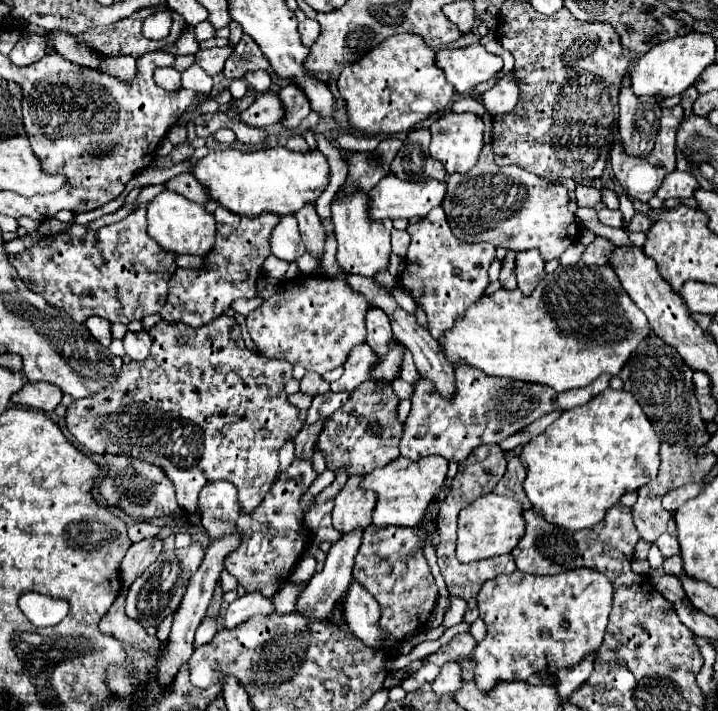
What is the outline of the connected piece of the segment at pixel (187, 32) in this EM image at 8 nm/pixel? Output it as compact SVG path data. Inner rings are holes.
M187 26L183 30L183 34L177 38L177 42L173 42L173 46L165 46L165 52L173 54L173 56L185 56L185 54L197 54L199 50L199 42L193 34L193 26Z

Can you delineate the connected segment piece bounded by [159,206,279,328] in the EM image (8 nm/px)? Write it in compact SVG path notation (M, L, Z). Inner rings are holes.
M219 206L215 210L215 222L217 222L217 236L215 236L215 244L211 248L211 252L205 256L205 264L207 268L205 270L185 270L185 268L177 268L177 272L171 276L169 280L169 296L167 296L167 302L163 306L163 310L159 312L159 316L165 320L165 322L181 322L185 326L191 326L191 328L199 328L203 326L205 322L211 322L213 318L221 316L235 298L249 298L249 296L255 296L257 294L257 282L251 286L249 284L249 274L251 272L259 272L261 276L261 264L263 260L271 254L271 246L269 246L269 238L271 238L271 232L273 228L277 226L279 222L279 216L273 214L273 212L263 212L261 216L257 218L247 218L247 216L239 216L239 214L233 214L231 210Z

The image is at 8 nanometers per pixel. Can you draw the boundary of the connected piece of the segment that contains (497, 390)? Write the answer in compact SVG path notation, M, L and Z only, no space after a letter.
M457 366L457 398L453 402L445 402L439 394L421 378L415 384L413 408L405 422L405 432L401 438L401 456L409 460L419 460L431 454L443 456L449 462L463 462L463 448L477 448L481 444L499 444L521 428L529 426L543 414L551 410L571 410L579 404L585 404L591 396L597 396L605 388L609 388L611 374L601 374L595 382L581 390L565 390L565 394L557 394L547 386L533 386L529 382L509 382L507 378L485 378L481 370L473 370L471 366Z

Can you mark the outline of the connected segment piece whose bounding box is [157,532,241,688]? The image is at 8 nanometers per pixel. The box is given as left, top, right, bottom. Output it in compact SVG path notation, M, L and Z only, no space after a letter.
M233 532L233 534L223 534L219 540L213 540L207 550L205 550L205 558L201 562L201 566L197 568L197 572L193 574L193 578L189 578L189 584L187 584L187 592L181 600L181 606L179 610L173 614L173 626L171 626L171 634L169 634L169 640L161 652L161 658L159 658L159 666L157 666L157 684L159 688L165 688L169 686L179 668L191 658L193 654L193 636L195 636L195 630L197 626L201 624L205 612L207 612L207 606L209 606L209 600L213 596L213 590L215 590L215 584L219 582L219 576L225 568L225 558L237 550L241 544L241 534L239 532Z

